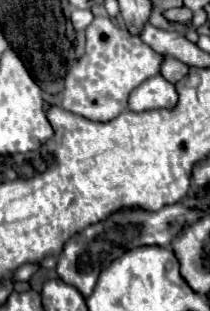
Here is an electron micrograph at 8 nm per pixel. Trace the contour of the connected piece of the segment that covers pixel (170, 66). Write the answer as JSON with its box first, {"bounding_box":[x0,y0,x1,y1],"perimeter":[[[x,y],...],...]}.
{"bounding_box":[160,57,188,83],"perimeter":[[[168,57],[168,59],[164,61],[164,65],[162,65],[160,75],[162,75],[166,81],[170,81],[170,83],[178,83],[178,81],[186,75],[186,71],[188,71],[188,67],[186,67],[182,61],[178,61],[178,59],[174,59],[174,57]]]}

